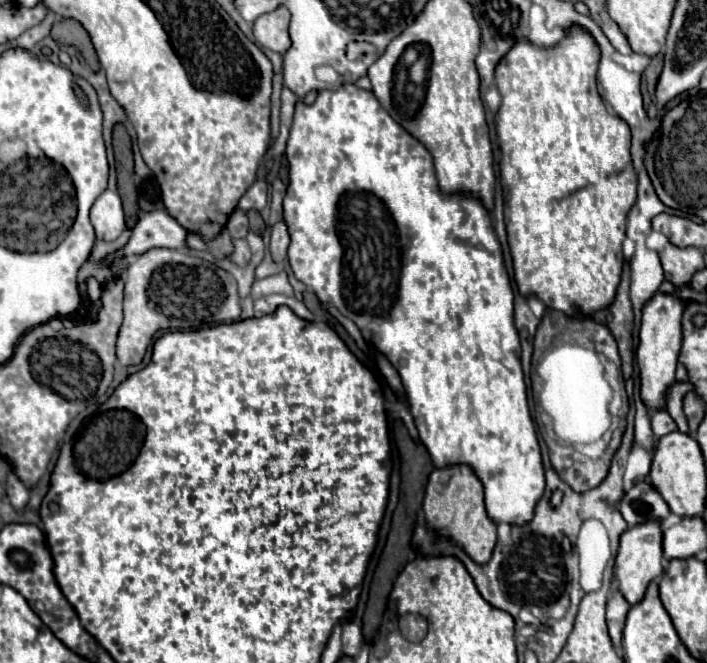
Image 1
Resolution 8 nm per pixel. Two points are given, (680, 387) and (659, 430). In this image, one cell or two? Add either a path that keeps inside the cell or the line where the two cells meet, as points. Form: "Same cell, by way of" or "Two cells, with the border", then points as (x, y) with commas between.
Two cells, with the border (666, 409), (667, 412), (671, 415), (671, 418), (673, 418), (673, 420), (675, 420), (675, 422), (677, 423), (678, 431)

